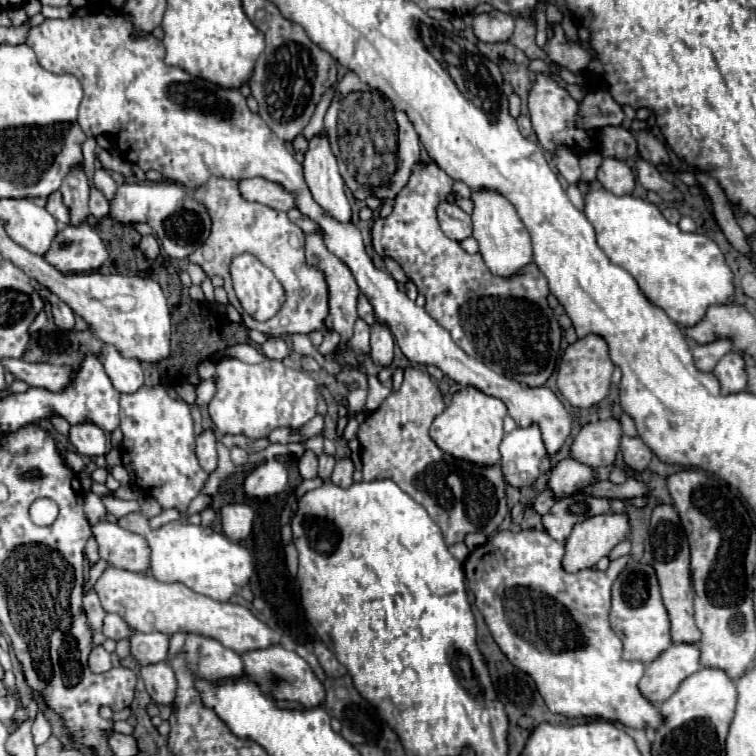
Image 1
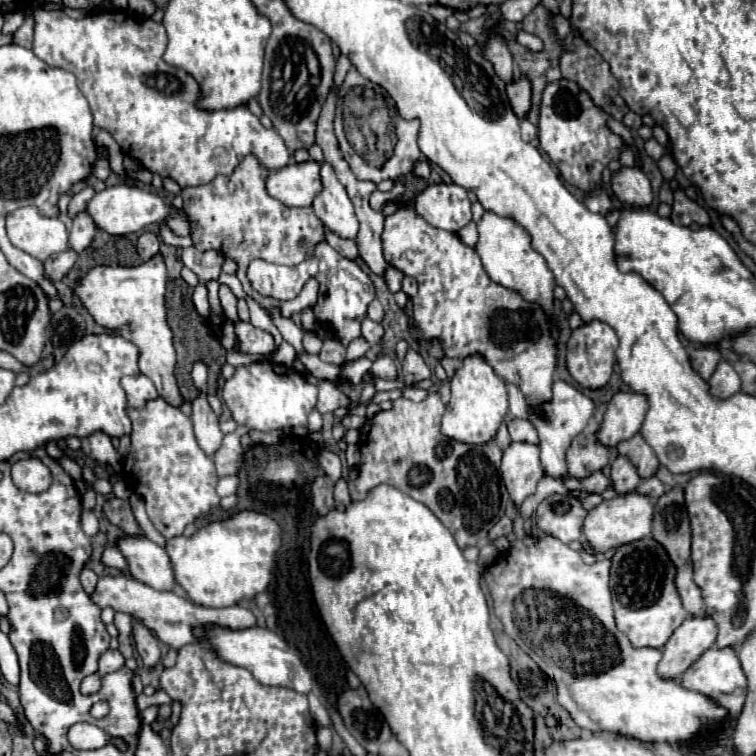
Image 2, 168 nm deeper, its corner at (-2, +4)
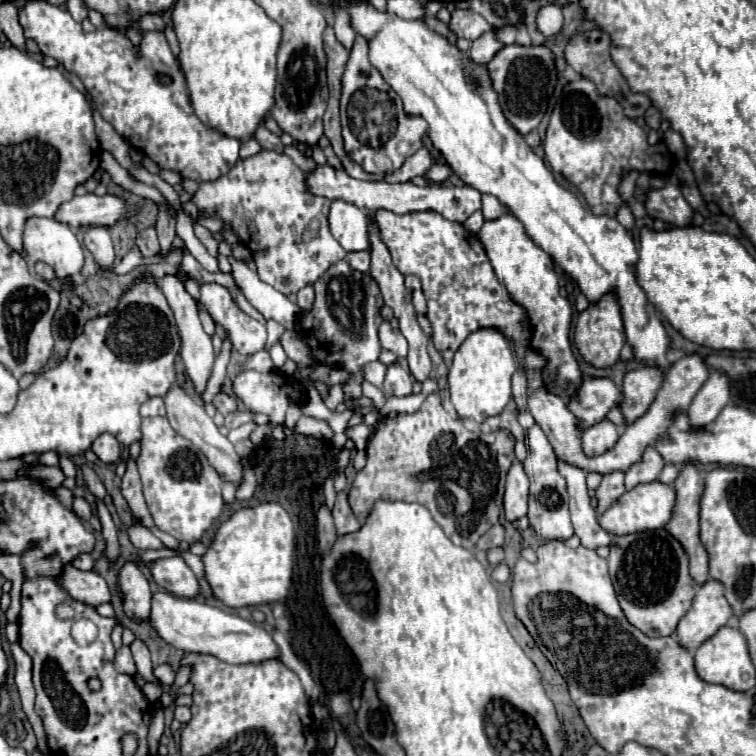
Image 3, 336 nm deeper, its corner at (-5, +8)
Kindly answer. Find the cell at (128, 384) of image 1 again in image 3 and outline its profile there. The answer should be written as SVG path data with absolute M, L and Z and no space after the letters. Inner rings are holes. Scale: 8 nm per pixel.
M152 397L152 399L148 399L148 401L146 401L146 403L140 407L140 415L142 415L142 417L156 417L156 415L166 415L162 397Z

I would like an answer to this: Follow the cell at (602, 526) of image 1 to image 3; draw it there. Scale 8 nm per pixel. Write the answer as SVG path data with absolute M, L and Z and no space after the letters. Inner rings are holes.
M660 481L642 483L642 485L636 485L634 489L626 491L608 511L602 511L598 515L598 523L610 535L630 535L630 533L638 533L638 531L664 527L670 521L670 517L672 517L674 499L676 499L676 495L674 495L674 487L672 485L664 485Z

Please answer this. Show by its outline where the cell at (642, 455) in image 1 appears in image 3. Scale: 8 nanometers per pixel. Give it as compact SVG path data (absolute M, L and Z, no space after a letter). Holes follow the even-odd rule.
M612 471L612 473L604 475L600 487L596 489L598 513L608 509L624 491L626 491L626 487L624 487L624 473L622 471Z

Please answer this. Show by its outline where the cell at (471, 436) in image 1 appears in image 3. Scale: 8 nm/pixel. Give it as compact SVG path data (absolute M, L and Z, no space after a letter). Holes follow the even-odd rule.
M478 329L470 333L456 351L448 373L450 401L458 417L470 417L476 423L482 423L492 415L500 415L500 411L504 411L510 401L510 379L516 367L518 359L512 343L498 329Z

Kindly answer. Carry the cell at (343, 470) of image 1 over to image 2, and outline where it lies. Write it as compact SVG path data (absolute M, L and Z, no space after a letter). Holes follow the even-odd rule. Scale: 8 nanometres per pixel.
M341 479L341 481L335 485L335 507L337 507L339 511L345 511L349 503L351 503L351 497L349 497L349 491L347 491L347 481Z

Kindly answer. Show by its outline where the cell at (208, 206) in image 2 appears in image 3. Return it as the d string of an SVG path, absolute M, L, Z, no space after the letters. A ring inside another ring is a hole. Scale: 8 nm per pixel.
M262 149L258 155L240 159L220 179L212 183L200 183L198 191L192 195L192 201L200 213L220 219L224 227L232 227L238 241L250 249L258 277L284 295L298 293L302 287L312 285L332 263L346 257L346 251L340 247L340 243L336 243L328 229L326 217L330 201L326 197L310 195L304 189L304 171L284 153Z

